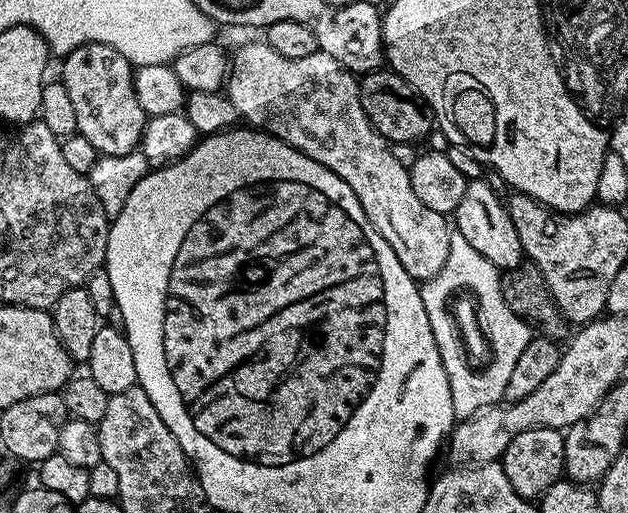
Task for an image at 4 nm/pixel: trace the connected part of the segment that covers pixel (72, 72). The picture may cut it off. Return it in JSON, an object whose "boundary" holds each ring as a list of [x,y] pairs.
{"boundary":[[[81,44],[81,48],[77,48],[73,52],[66,54],[62,62],[63,74],[61,74],[61,81],[65,84],[65,92],[69,92],[69,100],[73,100],[73,113],[77,115],[77,133],[81,136],[85,136],[85,140],[89,140],[89,144],[93,144],[93,148],[97,148],[100,155],[108,154],[109,156],[121,156],[122,154],[128,154],[131,150],[136,149],[143,141],[143,130],[147,127],[149,115],[141,108],[141,100],[137,100],[135,76],[131,62],[125,60],[125,56],[121,56],[121,52],[117,52],[105,44]]]}

